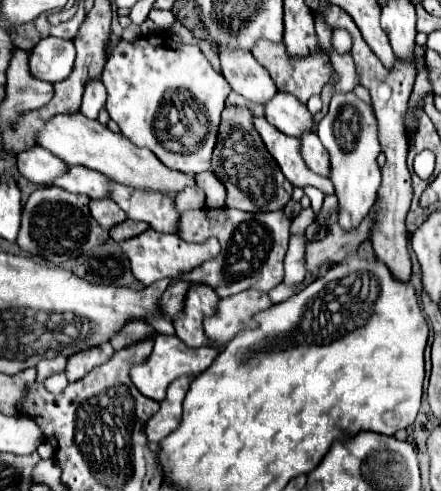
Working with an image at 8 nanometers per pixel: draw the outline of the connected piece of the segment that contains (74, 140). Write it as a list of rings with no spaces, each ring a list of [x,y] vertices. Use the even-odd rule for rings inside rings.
[[[81,113],[51,117],[47,121],[47,125],[39,131],[37,143],[71,165],[89,167],[93,171],[107,175],[109,179],[113,179],[121,185],[135,187],[141,191],[147,189],[147,191],[159,191],[159,193],[179,193],[185,187],[195,185],[193,177],[165,167],[153,155],[153,151],[149,151],[145,147],[137,147],[123,133],[113,133],[99,121],[91,121],[91,119],[83,117]]]

